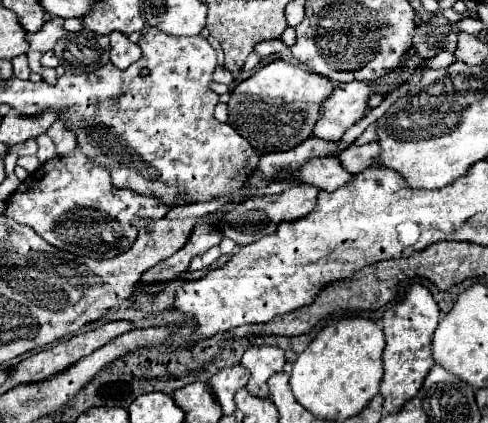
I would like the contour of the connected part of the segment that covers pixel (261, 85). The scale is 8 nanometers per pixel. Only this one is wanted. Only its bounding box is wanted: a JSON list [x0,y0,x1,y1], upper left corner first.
[228,60,334,154]

